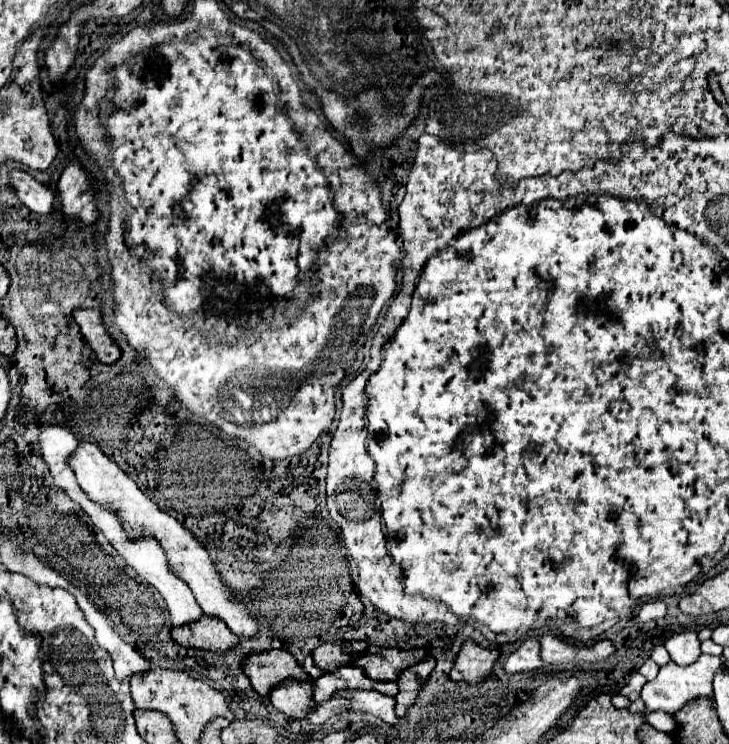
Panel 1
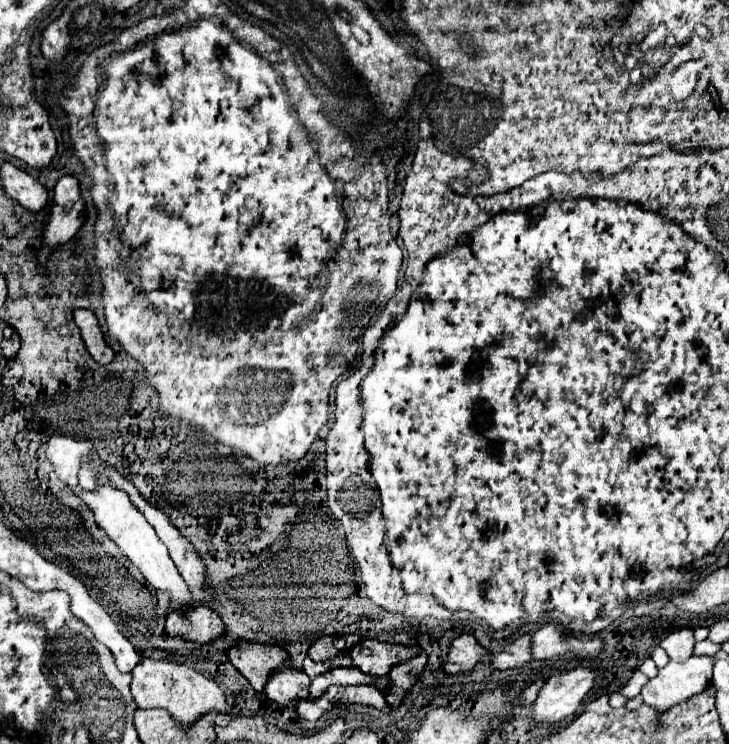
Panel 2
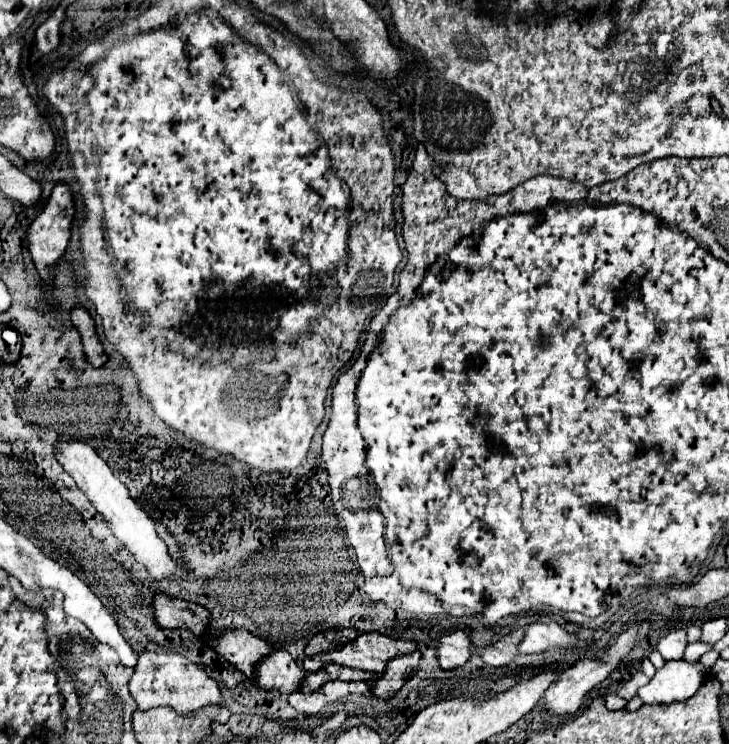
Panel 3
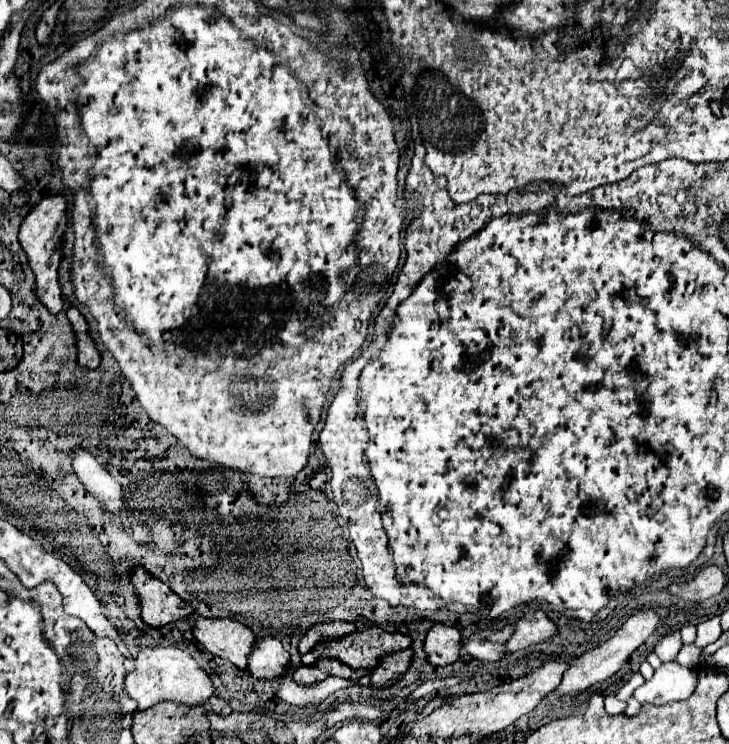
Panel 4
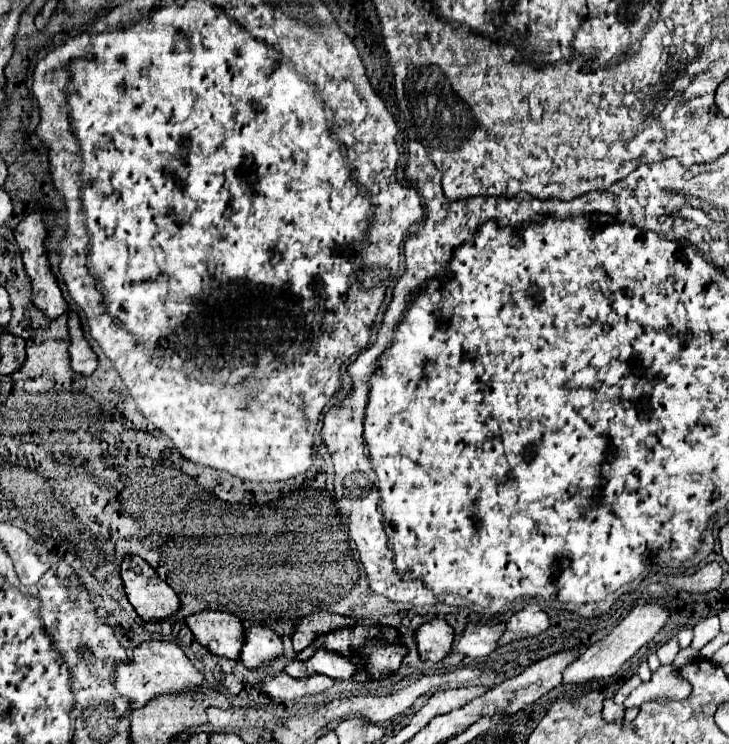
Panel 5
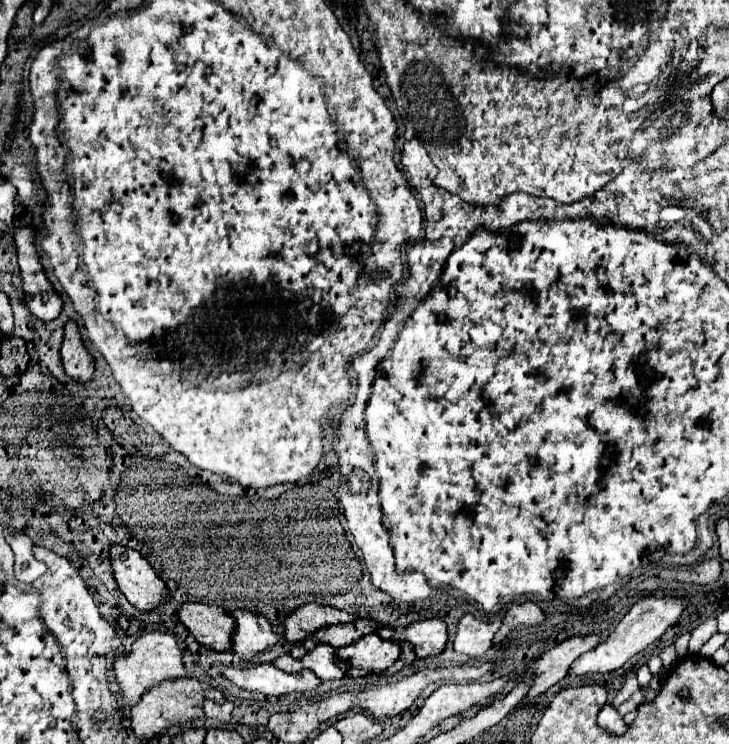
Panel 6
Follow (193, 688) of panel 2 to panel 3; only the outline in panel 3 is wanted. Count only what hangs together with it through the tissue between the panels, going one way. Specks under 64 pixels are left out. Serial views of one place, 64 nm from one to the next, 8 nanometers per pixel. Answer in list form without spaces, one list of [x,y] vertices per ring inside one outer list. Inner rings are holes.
[[[176,650],[142,652],[138,656],[138,664],[130,678],[128,688],[130,688],[132,698],[138,702],[140,710],[150,710],[156,706],[172,706],[180,714],[188,714],[196,708],[202,708],[208,704],[222,704],[216,680],[212,680],[204,668],[190,662],[186,656],[182,656]]]

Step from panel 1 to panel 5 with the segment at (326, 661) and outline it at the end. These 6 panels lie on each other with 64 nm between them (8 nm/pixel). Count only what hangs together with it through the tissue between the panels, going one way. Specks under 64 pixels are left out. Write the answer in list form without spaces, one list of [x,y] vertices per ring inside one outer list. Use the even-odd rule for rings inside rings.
[[[326,610],[312,612],[312,614],[308,614],[308,616],[304,616],[296,622],[296,628],[292,632],[294,650],[296,652],[304,650],[320,634],[326,634],[326,632],[332,632],[332,630],[338,630],[338,628],[352,628],[354,624],[356,624],[356,620],[350,618],[350,616],[332,614],[332,612],[326,612]]]

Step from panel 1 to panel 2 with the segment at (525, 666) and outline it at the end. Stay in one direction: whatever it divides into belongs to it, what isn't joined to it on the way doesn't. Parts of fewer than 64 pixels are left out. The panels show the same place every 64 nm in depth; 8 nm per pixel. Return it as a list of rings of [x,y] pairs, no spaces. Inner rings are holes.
[[[522,634],[516,640],[512,640],[510,644],[506,644],[502,652],[492,654],[490,664],[498,670],[506,670],[506,668],[522,666],[528,660],[532,660],[532,656],[530,656],[530,634]]]

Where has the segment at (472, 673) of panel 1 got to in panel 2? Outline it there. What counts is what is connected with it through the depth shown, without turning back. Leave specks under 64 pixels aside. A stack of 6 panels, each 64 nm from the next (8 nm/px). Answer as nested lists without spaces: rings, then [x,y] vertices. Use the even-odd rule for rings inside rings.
[[[460,634],[452,640],[452,644],[448,648],[448,660],[444,664],[444,672],[458,674],[458,672],[472,670],[484,654],[486,654],[486,650],[482,646],[478,646],[474,636]]]

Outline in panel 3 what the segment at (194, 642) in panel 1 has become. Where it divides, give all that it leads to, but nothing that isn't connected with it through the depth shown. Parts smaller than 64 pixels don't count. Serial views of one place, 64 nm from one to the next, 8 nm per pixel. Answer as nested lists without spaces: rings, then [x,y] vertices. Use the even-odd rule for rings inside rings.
[[[154,590],[152,594],[152,610],[154,610],[154,620],[160,628],[176,628],[184,626],[190,628],[196,636],[202,636],[208,628],[208,610],[194,602],[178,600],[166,592]]]

